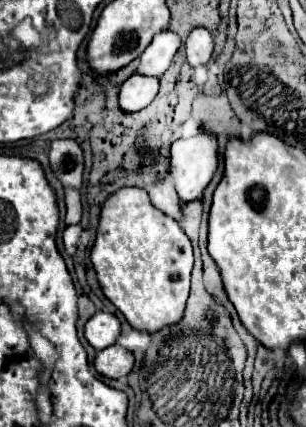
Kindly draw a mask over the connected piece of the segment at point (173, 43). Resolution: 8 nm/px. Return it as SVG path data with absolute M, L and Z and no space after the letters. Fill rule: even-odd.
M165 29L165 31L157 33L153 37L151 45L141 53L137 71L141 75L161 77L169 69L169 65L173 63L173 57L179 47L181 47L181 37L175 31Z

